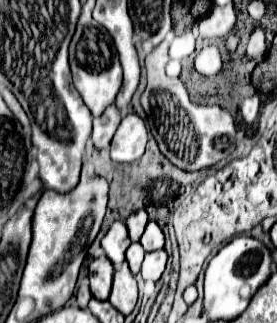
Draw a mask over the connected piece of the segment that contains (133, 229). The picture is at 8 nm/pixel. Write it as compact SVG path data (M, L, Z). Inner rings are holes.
M145 209L135 211L133 215L127 217L125 223L127 223L127 229L129 229L129 237L131 237L131 241L139 241L139 239L141 239L147 221L149 221L149 219L147 219L147 211L145 211Z

